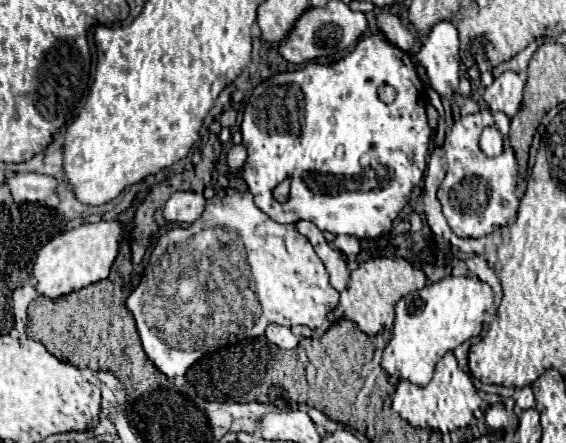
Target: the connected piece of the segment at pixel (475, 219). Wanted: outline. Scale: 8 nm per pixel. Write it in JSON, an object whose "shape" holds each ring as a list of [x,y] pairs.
{"shape":[[[481,108],[477,114],[469,114],[455,122],[445,134],[443,148],[449,170],[439,188],[439,196],[445,196],[451,206],[453,214],[447,216],[447,224],[459,238],[481,238],[499,226],[511,224],[517,216],[519,200],[515,198],[515,154],[503,154],[499,158],[485,156],[479,148],[479,134],[487,126],[493,126],[493,114],[489,108]]]}

